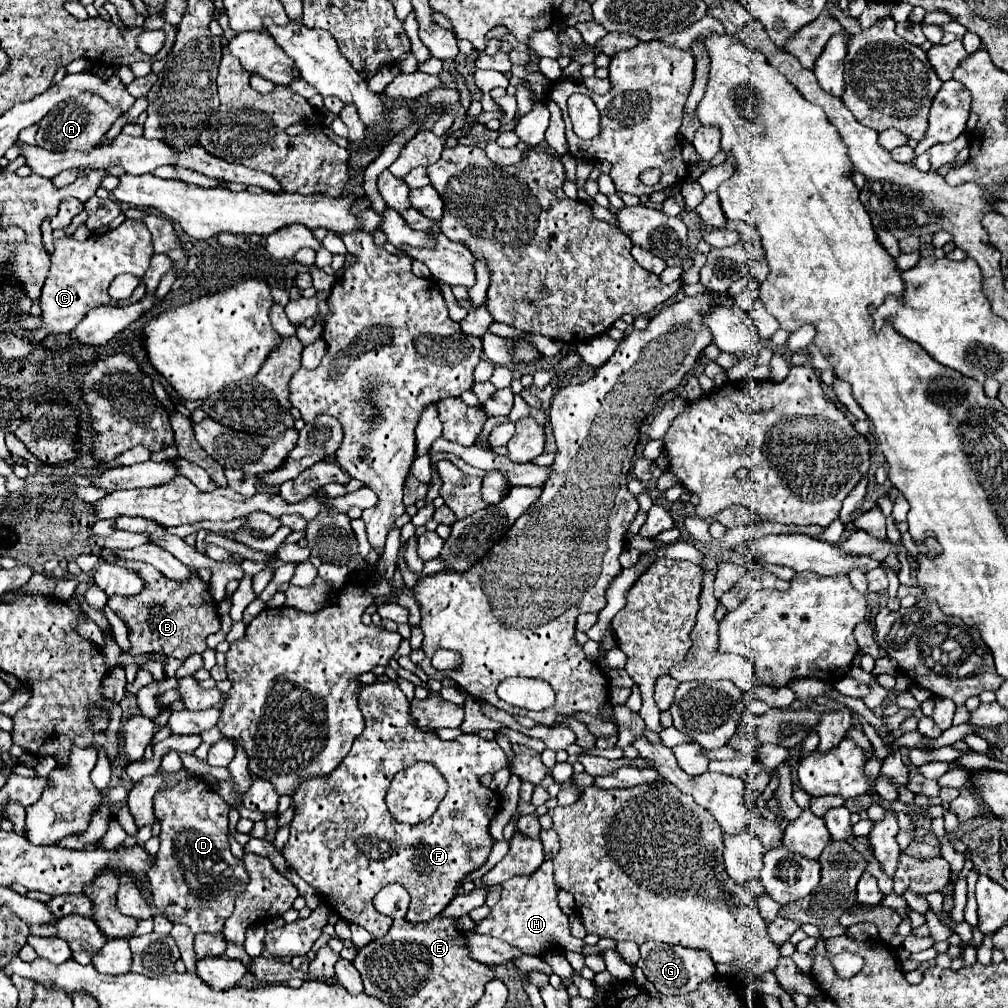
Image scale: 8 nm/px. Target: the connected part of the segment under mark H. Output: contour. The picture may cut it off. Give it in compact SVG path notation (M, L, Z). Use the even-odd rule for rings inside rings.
M545 860L539 870L531 876L513 876L501 884L501 898L491 908L489 916L475 922L475 932L505 940L507 944L519 948L527 956L539 956L547 950L581 952L585 942L571 936L569 920L557 904L557 886L553 882L553 860Z

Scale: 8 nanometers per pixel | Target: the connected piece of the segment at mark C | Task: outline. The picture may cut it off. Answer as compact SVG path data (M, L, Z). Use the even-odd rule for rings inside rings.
M125 220L119 228L105 232L105 234L89 236L83 242L77 242L71 236L55 240L55 252L51 254L51 268L43 284L43 292L39 296L43 326L39 326L37 330L27 330L23 338L33 344L39 344L47 336L69 334L91 308L127 306L127 304L141 300L145 294L145 284L139 284L133 290L131 298L127 300L113 300L107 294L107 288L113 282L113 278L123 272L143 278L151 256L153 256L151 234L141 220Z

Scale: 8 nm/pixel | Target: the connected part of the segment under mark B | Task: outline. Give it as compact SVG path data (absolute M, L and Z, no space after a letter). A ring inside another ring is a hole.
M117 560L115 564L137 572L143 578L143 590L135 596L111 596L109 608L125 622L129 628L129 642L133 656L145 652L161 652L177 660L187 660L191 654L203 654L207 644L207 636L219 632L219 612L217 602L209 594L209 584L205 584L197 570L191 572L187 582L177 582L163 576L159 570L151 568L151 564L141 562L123 562Z

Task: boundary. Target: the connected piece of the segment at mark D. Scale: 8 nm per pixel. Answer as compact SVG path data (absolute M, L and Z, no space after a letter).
M181 768L175 774L163 774L163 784L153 798L153 806L161 822L161 846L155 854L155 868L147 872L155 910L171 922L189 926L193 934L221 932L225 920L233 914L235 898L249 880L243 860L237 860L229 850L229 804L211 784L199 776L189 776Z

